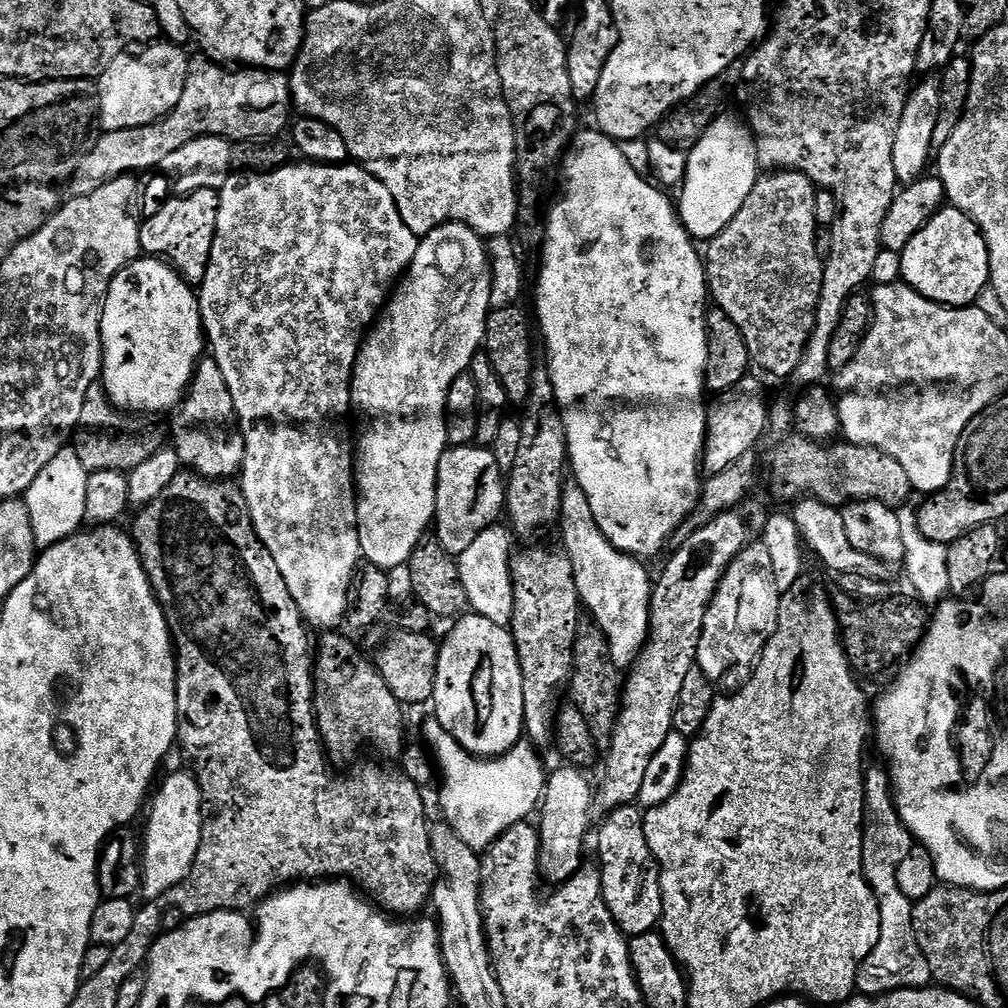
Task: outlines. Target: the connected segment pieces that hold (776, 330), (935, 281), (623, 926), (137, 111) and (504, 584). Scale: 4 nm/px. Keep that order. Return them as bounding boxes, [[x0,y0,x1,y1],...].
[[703,170,824,377],[899,206,989,308],[596,806,660,937],[98,44,190,132],[458,523,513,626]]

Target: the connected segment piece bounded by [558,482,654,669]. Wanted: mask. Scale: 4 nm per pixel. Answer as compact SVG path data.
M568 482L563 485L560 494L560 514L558 529L564 539L563 551L566 553L576 589L580 595L581 605L588 608L591 619L604 631L608 639L608 653L612 655L613 665L617 669L627 669L632 661L640 654L650 635L650 605L652 603L653 577L643 568L641 561L634 556L627 556L625 552L617 550L613 544L604 537L602 530L598 530L598 522L594 522L594 514L590 510L590 502L586 502L586 494L575 484Z

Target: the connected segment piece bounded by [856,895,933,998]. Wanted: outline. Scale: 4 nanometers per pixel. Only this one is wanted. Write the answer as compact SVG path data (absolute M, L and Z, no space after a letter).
M883 895L879 897L880 937L871 954L858 966L856 992L868 998L898 992L902 988L927 988L933 983L930 966L910 931L909 901L895 899Z

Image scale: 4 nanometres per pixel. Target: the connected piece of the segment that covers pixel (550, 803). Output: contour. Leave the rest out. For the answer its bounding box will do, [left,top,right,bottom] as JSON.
[538,768,594,878]

